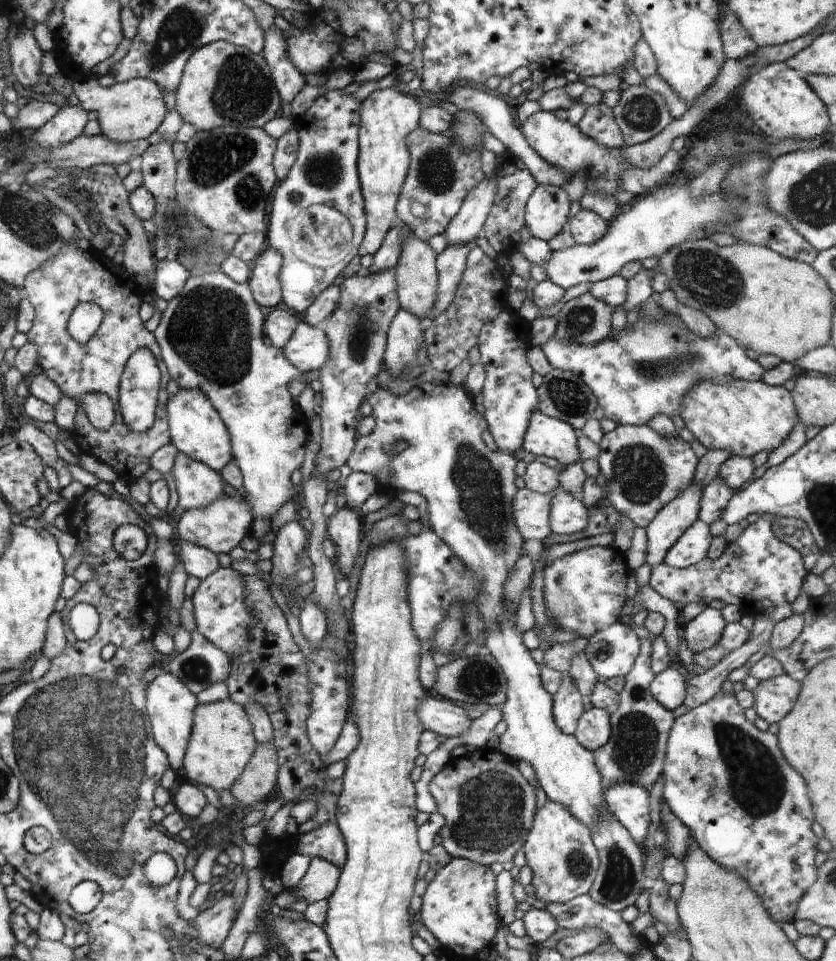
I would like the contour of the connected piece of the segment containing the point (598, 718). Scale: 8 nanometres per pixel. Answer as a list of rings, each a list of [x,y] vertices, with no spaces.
[[[594,707],[580,716],[574,736],[583,748],[594,752],[607,745],[610,732],[610,715],[606,710]]]

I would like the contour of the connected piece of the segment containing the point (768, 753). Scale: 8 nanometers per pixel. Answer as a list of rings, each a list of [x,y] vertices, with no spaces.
[[[721,689],[718,690],[718,694],[712,700],[708,700],[708,702],[704,702],[704,704],[700,704],[700,706],[696,706],[693,709],[689,709],[684,716],[678,716],[674,720],[674,724],[672,724],[672,729],[669,733],[665,756],[666,760],[661,773],[664,774],[662,794],[664,795],[663,800],[668,804],[668,808],[672,810],[672,814],[690,830],[691,836],[696,840],[700,849],[711,860],[714,860],[720,866],[724,866],[724,868],[736,870],[738,876],[742,876],[750,884],[750,887],[756,892],[756,895],[760,896],[764,908],[766,908],[766,911],[770,914],[770,918],[776,924],[781,926],[784,922],[794,922],[796,904],[800,902],[800,898],[804,896],[804,892],[807,892],[808,888],[816,882],[817,867],[815,858],[819,852],[817,847],[819,838],[811,830],[812,824],[815,822],[815,816],[808,788],[802,776],[784,759],[779,744],[776,742],[776,736],[770,732],[758,730],[752,722],[745,718],[744,709],[738,706],[735,696],[730,693],[724,693]]]

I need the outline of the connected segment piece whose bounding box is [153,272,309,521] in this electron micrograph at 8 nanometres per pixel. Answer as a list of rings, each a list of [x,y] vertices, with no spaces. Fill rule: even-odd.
[[[208,272],[190,276],[182,286],[180,294],[168,301],[162,312],[162,320],[153,333],[161,351],[161,366],[165,376],[174,380],[184,390],[195,389],[206,394],[230,436],[232,458],[243,478],[243,489],[248,494],[250,512],[254,519],[272,518],[297,488],[290,480],[292,473],[302,467],[309,420],[304,412],[295,407],[288,391],[292,380],[306,381],[306,372],[300,372],[290,364],[284,352],[263,342],[264,322],[267,311],[263,310],[250,292],[248,283],[237,284],[222,272]]]

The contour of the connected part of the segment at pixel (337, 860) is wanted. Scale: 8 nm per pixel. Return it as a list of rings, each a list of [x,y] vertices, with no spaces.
[[[324,822],[324,826],[297,837],[294,847],[300,855],[324,858],[340,869],[346,862],[346,844],[337,822]]]

